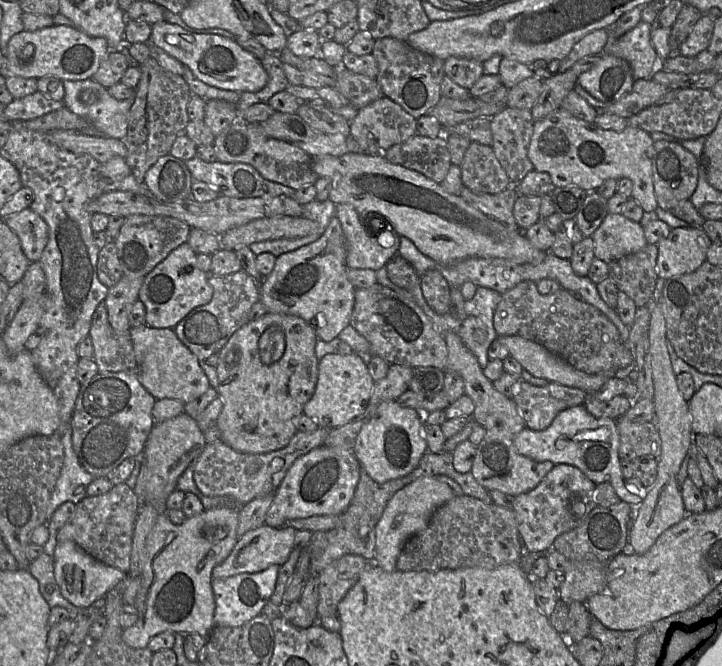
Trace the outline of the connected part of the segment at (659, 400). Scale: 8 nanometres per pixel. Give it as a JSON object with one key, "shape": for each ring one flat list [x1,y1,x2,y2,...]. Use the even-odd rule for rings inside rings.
{"shape":[[657,302,651,309,647,337,654,385,654,423,660,436,661,446,660,454,657,457,655,482,652,487,645,490,641,504,635,509,634,522,628,533,628,547,638,555,646,553,665,530,680,522,687,514,677,475,683,461,688,456,695,435,692,431,688,401,683,398,677,386,676,374,672,368,667,349,665,319,660,302]]}

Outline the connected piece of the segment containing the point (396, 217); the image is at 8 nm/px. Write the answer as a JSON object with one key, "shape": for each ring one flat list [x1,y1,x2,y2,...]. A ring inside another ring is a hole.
{"shape":[[347,153,342,156,314,157,312,168,318,177,330,180,329,199,335,205,351,205,358,213,361,222,365,225,367,223,374,233,383,229,381,220,385,221,398,236,408,238,424,255,441,265,452,265,470,257,503,258,538,264,547,256,547,252,534,247,519,228,509,228,486,216,469,205,461,196,446,192,441,184,417,171,392,164,383,155]]}

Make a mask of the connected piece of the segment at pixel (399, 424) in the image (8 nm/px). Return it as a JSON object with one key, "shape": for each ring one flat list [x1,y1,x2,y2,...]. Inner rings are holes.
{"shape":[[396,400,382,402,375,415,362,426,352,449,361,468,377,483,410,473,428,449,422,424,423,416,414,408,404,407]]}

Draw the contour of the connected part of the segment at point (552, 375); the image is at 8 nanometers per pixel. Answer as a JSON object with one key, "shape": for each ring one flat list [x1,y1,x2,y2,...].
{"shape":[[498,336,502,344,504,344,510,356,518,361,523,369,537,378,543,378,549,382,559,383,568,387,574,387,585,391,586,393,597,392,615,373,597,373,588,374,577,370,561,357,551,353,542,345,527,340,520,336]]}

